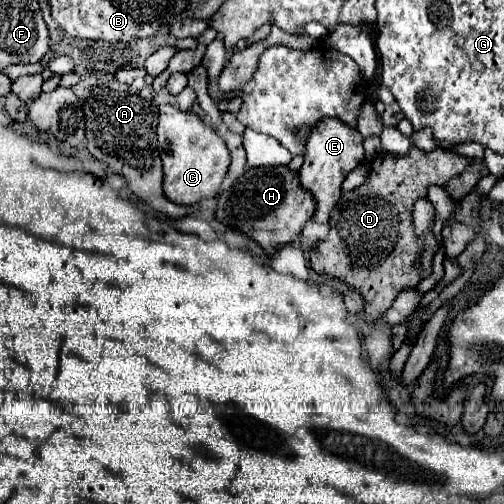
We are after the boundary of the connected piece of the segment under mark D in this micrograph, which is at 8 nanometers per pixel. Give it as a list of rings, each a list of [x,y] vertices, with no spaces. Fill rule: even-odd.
[[[415,146],[407,156],[377,154],[371,162],[369,178],[359,188],[341,196],[329,220],[327,240],[319,242],[317,252],[311,254],[311,268],[359,292],[365,304],[367,324],[379,320],[391,308],[399,292],[415,288],[421,278],[431,274],[437,238],[433,232],[427,232],[425,244],[419,244],[411,222],[413,204],[417,198],[427,196],[431,184],[443,186],[447,180],[467,170],[469,164],[469,158],[443,148],[425,152]],[[417,254],[421,254],[423,270],[413,268]]]

